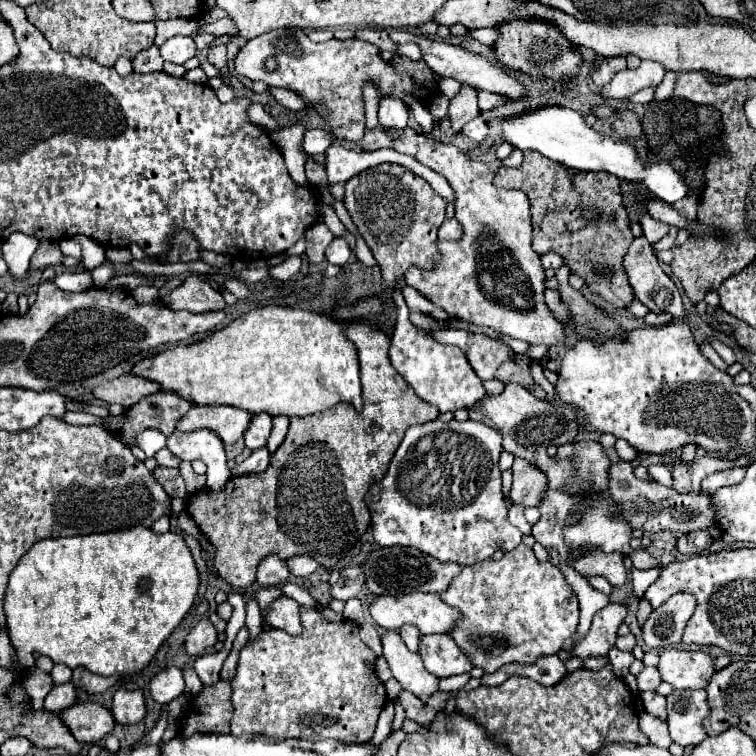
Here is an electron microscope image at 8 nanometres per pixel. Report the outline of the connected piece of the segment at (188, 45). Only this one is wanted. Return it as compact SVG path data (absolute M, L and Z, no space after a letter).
M175 36L175 38L169 38L163 46L161 46L161 56L169 62L175 62L175 64L185 64L189 58L193 58L197 52L195 48L195 42L193 38L189 36Z

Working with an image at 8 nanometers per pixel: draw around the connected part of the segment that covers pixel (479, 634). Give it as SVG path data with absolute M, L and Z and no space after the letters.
M519 544L515 550L507 552L501 560L489 558L473 566L465 566L455 580L451 580L449 588L439 594L439 598L457 608L461 612L461 620L455 622L451 638L463 654L467 654L473 666L483 668L485 672L495 672L509 662L533 664L541 656L551 656L561 650L567 638L575 634L579 626L579 600L573 594L573 588L563 580L563 574L551 562L539 562L531 548Z

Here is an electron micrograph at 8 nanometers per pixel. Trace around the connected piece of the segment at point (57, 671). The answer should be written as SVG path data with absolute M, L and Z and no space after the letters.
M55 664L53 672L51 672L51 678L53 678L53 682L55 682L55 684L71 682L71 676L73 676L73 672L71 672L71 668L69 668L69 666L65 666L65 664Z

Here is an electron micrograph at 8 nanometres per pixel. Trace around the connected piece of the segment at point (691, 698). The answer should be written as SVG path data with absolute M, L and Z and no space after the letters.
M673 690L667 696L667 726L673 742L681 746L697 746L707 734L703 732L703 718L709 716L705 690Z

